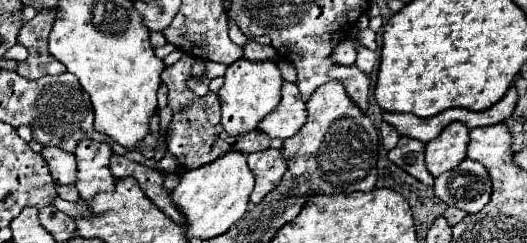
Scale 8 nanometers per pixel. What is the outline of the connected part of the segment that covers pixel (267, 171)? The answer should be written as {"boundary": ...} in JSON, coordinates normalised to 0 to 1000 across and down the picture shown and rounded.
{"boundary":[[[505,613],[493,630],[471,638],[471,687],[478,695],[486,728],[486,770],[474,802],[478,835],[493,835],[505,794],[512,794],[531,728],[543,712],[543,663],[531,630],[531,613]]]}

